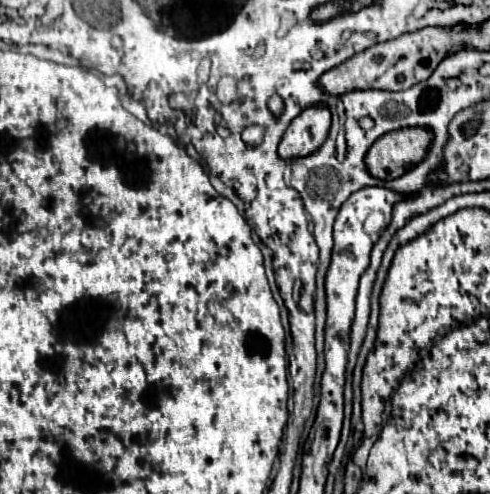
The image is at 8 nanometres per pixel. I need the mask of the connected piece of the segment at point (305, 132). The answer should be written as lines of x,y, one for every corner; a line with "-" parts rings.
323,106
307,108
289,124
279,144
279,158
289,162
295,158
311,156
325,142
329,126
331,126
331,114
327,108

